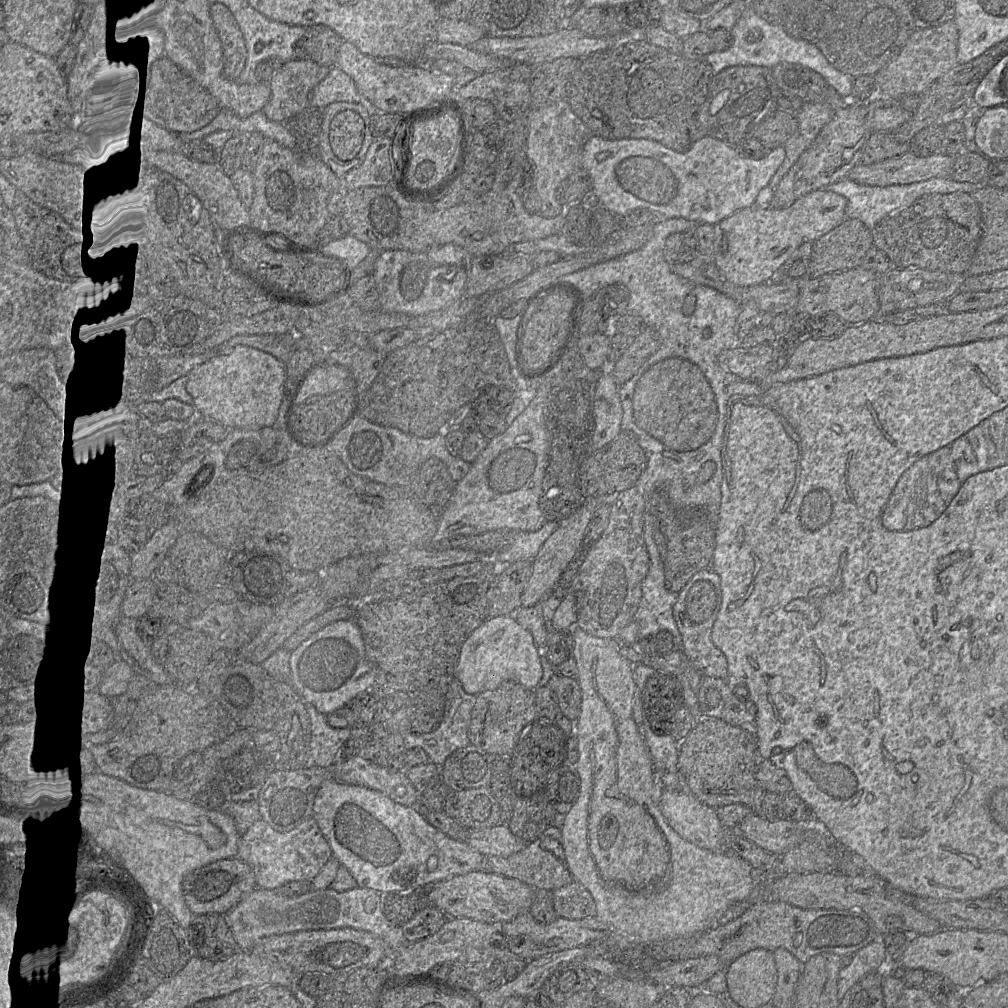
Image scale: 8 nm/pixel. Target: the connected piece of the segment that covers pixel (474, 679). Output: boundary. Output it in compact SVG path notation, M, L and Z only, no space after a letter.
M514 615L489 617L477 627L462 645L454 669L454 676L464 691L471 695L494 690L505 681L515 681L535 690L542 675L541 648L535 644L532 634L515 620Z

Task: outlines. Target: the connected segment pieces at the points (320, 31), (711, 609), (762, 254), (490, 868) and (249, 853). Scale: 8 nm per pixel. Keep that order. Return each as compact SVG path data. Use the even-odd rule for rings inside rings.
M309 26L294 44L295 59L310 60L322 66L334 67L342 43L343 39L328 26Z
M711 568L698 571L678 592L677 602L673 606L673 616L682 636L681 650L691 665L702 675L727 678L728 663L726 656L712 641L712 627L722 602L720 576Z
M820 189L787 208L763 209L756 204L739 210L718 223L727 238L727 249L714 254L714 263L726 280L750 287L773 281L782 265L803 243L813 243L839 226L846 218L847 199Z
M549 826L537 840L526 843L523 849L506 858L484 856L481 871L517 879L536 890L554 891L573 881L572 875L566 867L561 841L561 830Z
M313 817L288 832L278 832L263 819L240 836L237 858L254 871L257 888L278 889L293 881L312 881L333 857L331 847Z

